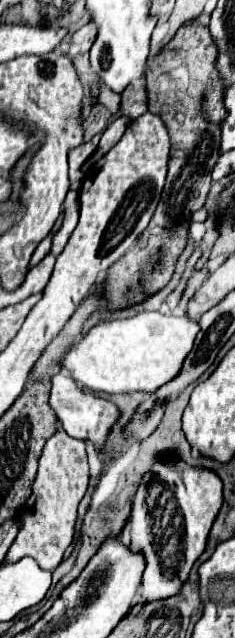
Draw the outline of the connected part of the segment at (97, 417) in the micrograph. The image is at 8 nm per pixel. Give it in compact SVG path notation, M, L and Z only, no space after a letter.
M55 374L49 378L51 380L51 392L49 392L49 406L55 410L59 424L63 426L63 430L79 440L91 440L97 448L105 442L105 436L109 432L109 428L113 426L113 422L119 416L119 410L115 404L111 404L109 400L103 400L99 396L93 394L85 394L81 390L77 390L77 386L73 386L73 380L63 376L63 374Z

